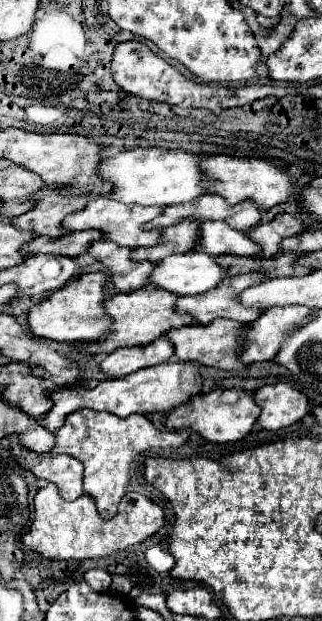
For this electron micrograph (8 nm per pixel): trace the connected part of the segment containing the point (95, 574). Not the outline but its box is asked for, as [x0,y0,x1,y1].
[85,569,111,593]

